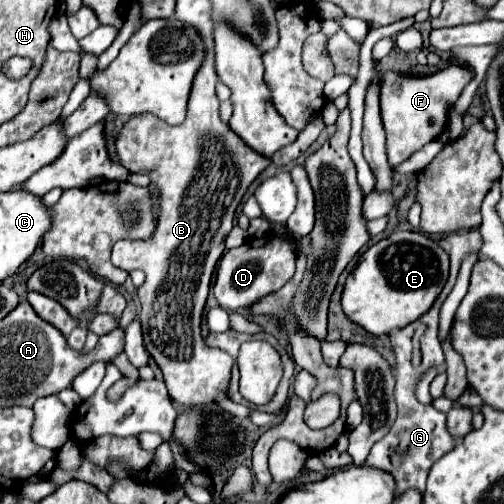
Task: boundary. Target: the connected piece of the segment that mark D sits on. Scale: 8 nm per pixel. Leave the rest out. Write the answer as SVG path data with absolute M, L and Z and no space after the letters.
M280 236L272 240L266 238L252 238L238 248L228 250L216 270L216 284L212 288L218 304L224 310L240 310L248 308L250 304L258 302L262 296L280 290L296 272L296 252L292 250L290 242Z

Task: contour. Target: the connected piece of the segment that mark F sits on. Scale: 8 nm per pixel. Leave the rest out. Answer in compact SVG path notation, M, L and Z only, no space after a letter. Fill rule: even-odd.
M448 66L426 78L410 78L396 72L386 72L380 88L380 114L386 130L386 154L392 166L408 160L424 144L436 140L446 128L446 106L456 102L464 86L472 80L470 72L462 66Z

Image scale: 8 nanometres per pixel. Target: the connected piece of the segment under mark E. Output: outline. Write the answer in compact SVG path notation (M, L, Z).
M398 230L392 236L380 240L372 248L368 248L360 256L356 270L346 278L346 286L342 292L344 314L352 322L356 322L358 326L362 326L364 330L368 330L370 334L376 334L376 336L388 334L394 328L408 326L432 308L434 300L438 298L438 294L442 292L442 288L448 280L448 272L450 272L450 258L438 242L422 236L422 232L400 232Z

